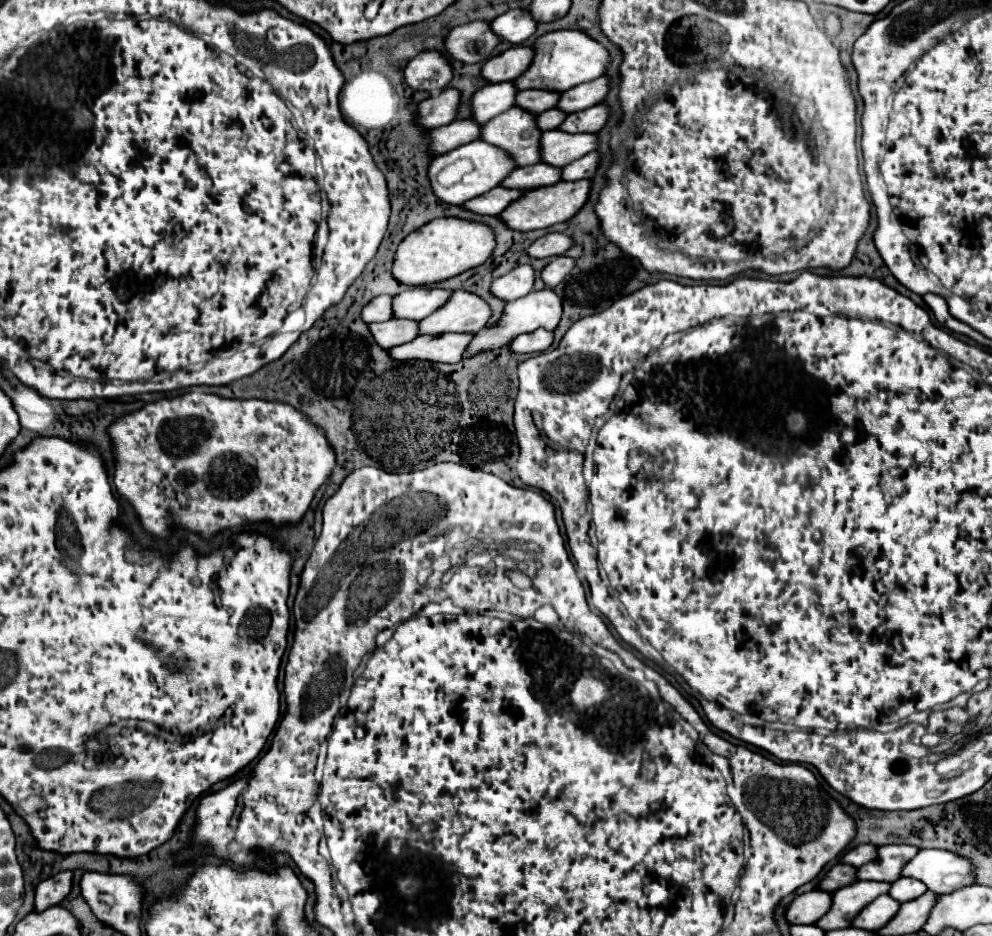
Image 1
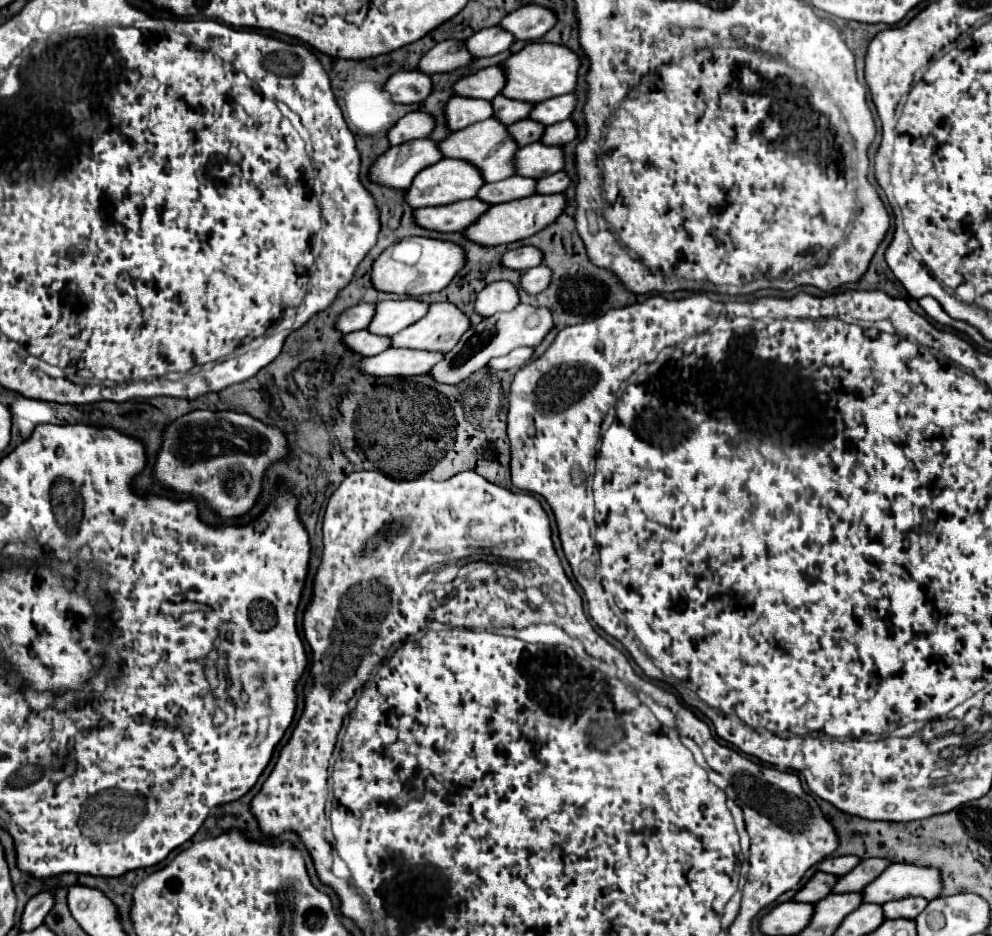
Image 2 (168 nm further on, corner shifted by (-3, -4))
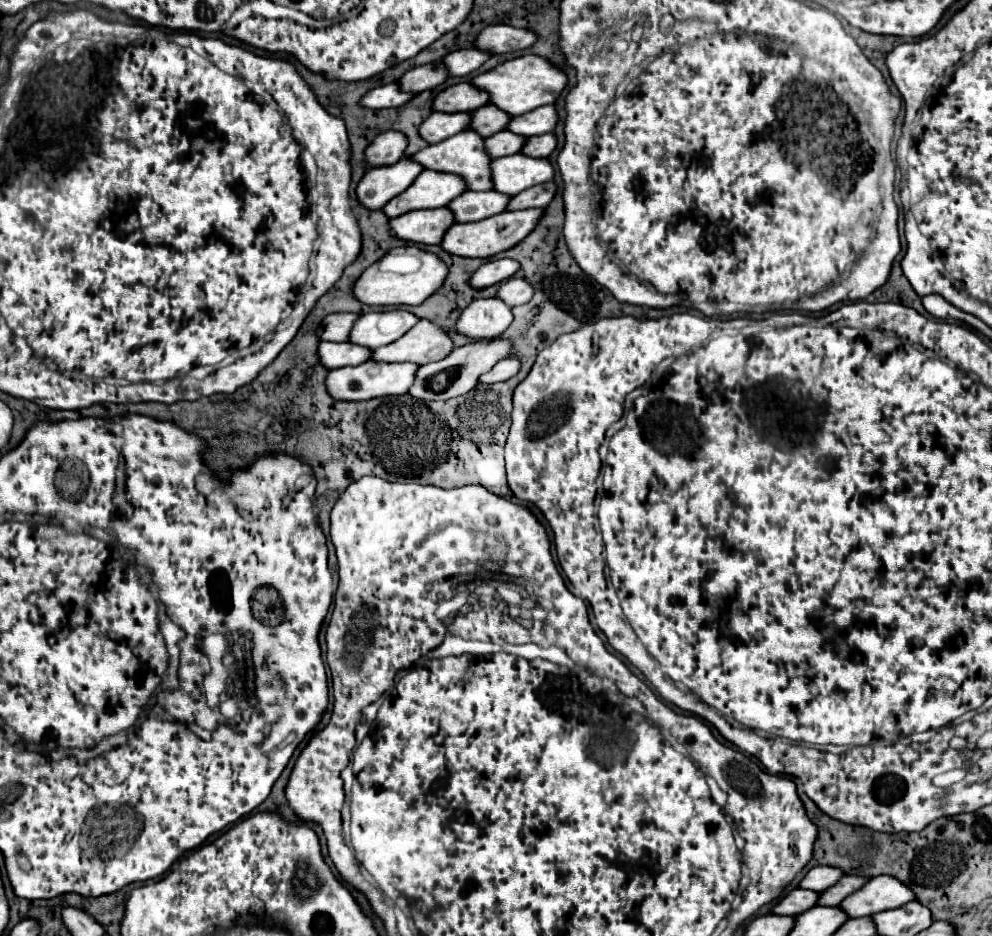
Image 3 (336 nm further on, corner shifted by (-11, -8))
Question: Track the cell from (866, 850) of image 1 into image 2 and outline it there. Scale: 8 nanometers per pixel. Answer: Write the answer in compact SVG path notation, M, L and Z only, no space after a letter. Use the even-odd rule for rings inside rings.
M837 856L837 858L827 858L819 864L821 872L831 872L835 876L845 876L859 864L859 856Z

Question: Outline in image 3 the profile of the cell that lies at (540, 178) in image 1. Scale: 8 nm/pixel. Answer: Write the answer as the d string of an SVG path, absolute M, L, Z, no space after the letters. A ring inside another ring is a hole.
M495 190L465 192L463 196L457 196L455 200L451 200L451 206L447 208L453 212L455 222L477 222L503 212L507 202L509 202L509 196Z

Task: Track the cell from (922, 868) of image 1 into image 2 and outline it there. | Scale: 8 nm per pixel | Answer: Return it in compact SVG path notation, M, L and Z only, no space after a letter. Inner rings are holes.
M891 864L873 884L863 888L863 902L885 904L889 900L907 898L907 896L923 896L933 900L939 896L939 870L923 868L915 864Z

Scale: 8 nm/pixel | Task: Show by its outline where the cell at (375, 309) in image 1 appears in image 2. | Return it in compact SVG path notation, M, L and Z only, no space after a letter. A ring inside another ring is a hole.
M357 304L339 316L337 328L343 334L363 330L367 324L371 324L371 316L375 316L375 304Z

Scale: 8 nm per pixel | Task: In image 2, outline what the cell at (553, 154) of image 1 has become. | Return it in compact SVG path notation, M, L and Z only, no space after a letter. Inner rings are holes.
M541 142L527 144L517 150L515 166L519 176L543 178L565 168L565 152L561 146L547 146Z

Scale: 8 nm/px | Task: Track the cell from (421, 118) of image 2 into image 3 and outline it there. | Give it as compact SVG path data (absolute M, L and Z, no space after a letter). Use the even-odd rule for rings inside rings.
M395 130L383 132L365 148L365 164L367 168L391 166L403 158L405 148L407 148L407 138L401 132Z

